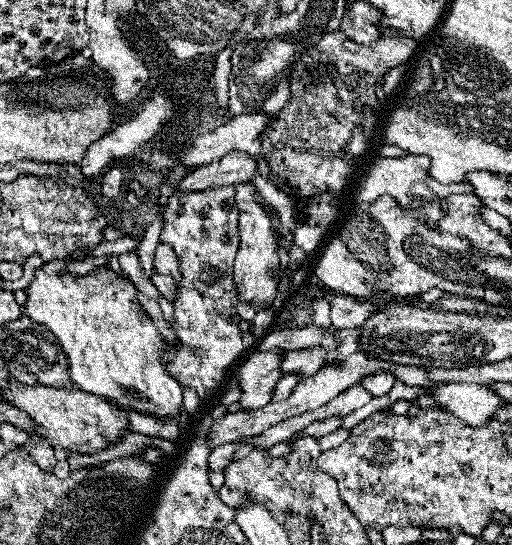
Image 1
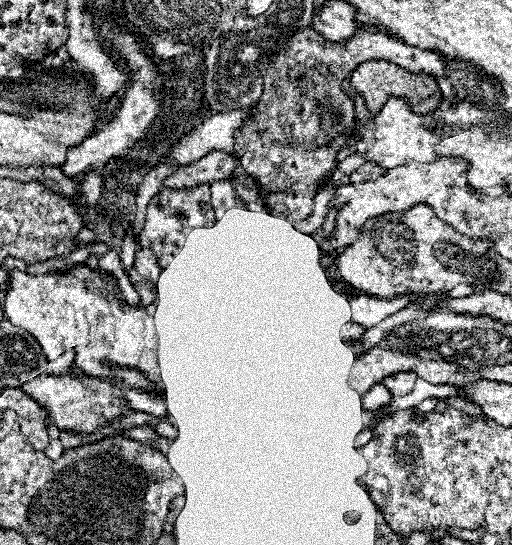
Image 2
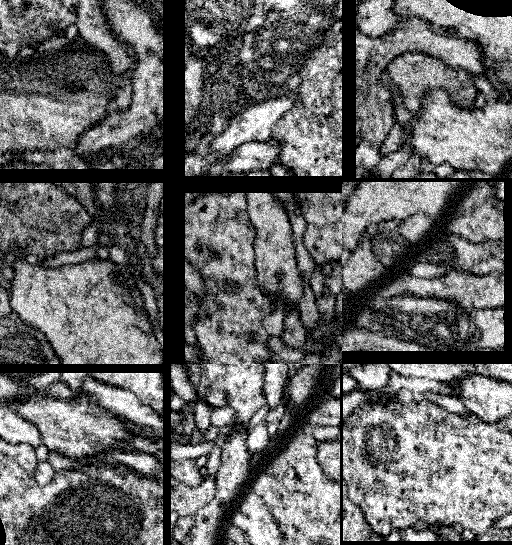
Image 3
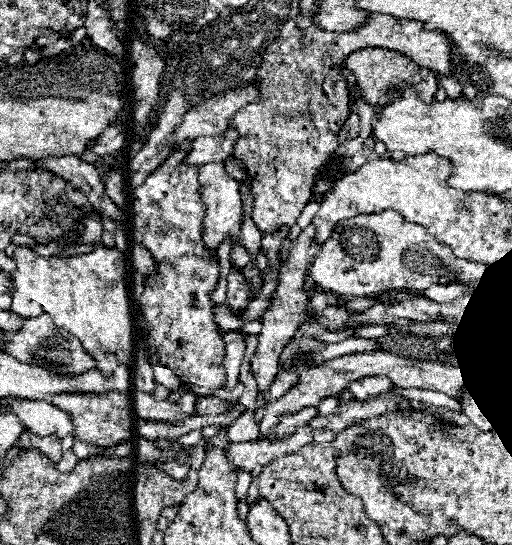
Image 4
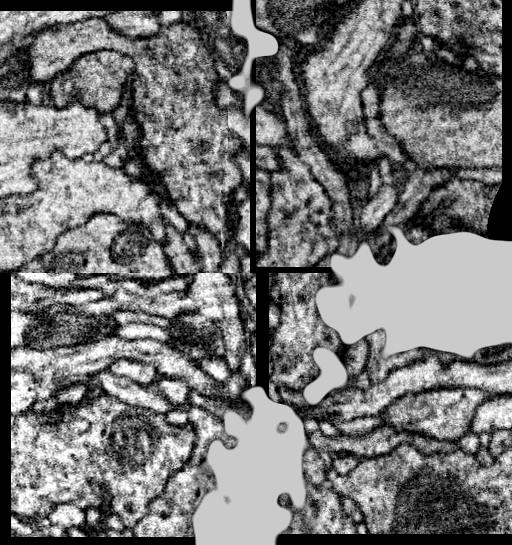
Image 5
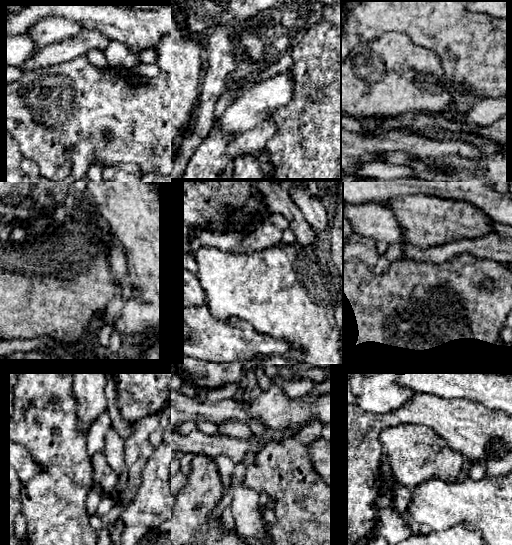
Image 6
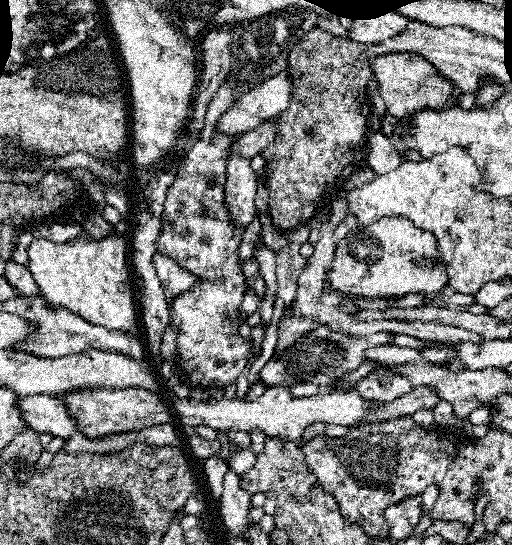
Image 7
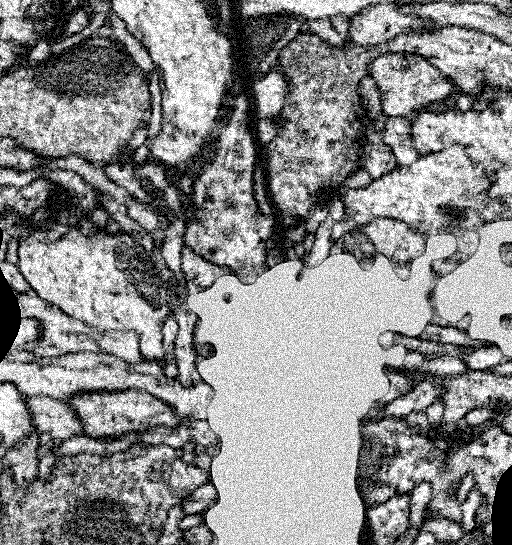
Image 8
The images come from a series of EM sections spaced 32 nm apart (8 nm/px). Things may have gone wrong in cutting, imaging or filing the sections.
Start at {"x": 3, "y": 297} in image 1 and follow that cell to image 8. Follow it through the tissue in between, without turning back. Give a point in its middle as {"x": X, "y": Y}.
{"x": 9, "y": 273}

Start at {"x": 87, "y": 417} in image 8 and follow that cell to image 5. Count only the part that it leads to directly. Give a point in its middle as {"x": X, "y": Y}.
{"x": 444, "y": 415}

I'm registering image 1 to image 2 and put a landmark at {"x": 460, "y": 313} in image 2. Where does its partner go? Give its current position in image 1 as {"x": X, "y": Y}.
{"x": 436, "y": 315}

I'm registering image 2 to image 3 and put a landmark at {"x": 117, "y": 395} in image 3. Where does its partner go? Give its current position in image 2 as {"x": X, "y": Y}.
{"x": 129, "y": 371}

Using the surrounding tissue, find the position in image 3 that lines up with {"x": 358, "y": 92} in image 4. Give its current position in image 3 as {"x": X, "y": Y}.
{"x": 402, "y": 99}

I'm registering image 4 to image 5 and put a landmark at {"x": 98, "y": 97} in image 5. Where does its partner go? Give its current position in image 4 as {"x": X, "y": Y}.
{"x": 387, "y": 93}

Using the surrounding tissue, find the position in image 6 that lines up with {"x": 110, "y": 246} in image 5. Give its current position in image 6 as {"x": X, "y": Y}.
{"x": 388, "y": 67}

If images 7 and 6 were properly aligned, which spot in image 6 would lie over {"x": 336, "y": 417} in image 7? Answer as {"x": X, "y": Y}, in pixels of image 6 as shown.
{"x": 11, "y": 57}

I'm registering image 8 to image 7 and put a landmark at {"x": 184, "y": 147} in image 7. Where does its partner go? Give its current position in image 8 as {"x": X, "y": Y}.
{"x": 211, "y": 141}

